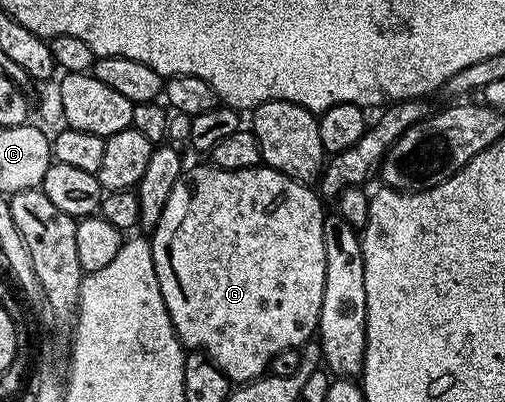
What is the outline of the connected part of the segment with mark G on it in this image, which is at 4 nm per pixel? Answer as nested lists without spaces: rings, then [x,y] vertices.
[[[258,165],[239,169],[238,171],[222,171],[208,169],[201,171],[190,183],[178,181],[171,189],[163,206],[162,215],[156,227],[151,231],[151,246],[153,249],[153,264],[159,281],[159,289],[163,293],[163,301],[167,305],[167,313],[173,322],[173,331],[181,340],[185,349],[196,349],[208,355],[209,360],[227,376],[234,384],[240,385],[251,379],[260,379],[270,370],[274,355],[284,351],[293,351],[305,346],[314,338],[318,330],[321,302],[324,295],[325,253],[323,237],[323,221],[326,208],[321,208],[322,196],[316,190],[304,187],[292,174],[276,171],[273,167]]]

